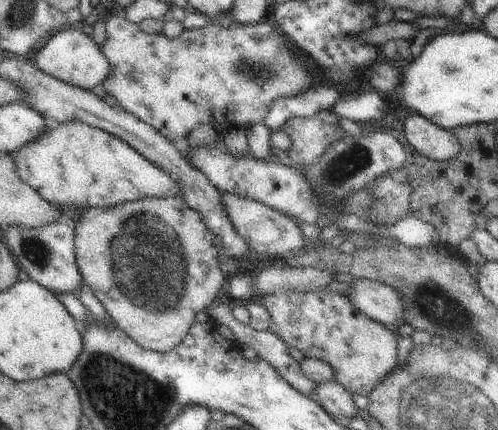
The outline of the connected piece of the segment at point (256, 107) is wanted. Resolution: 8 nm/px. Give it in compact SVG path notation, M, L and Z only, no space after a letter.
M113 16L106 21L106 40L102 44L100 50L106 56L108 64L110 64L110 74L106 76L106 80L102 82L106 94L114 96L117 100L117 106L123 108L126 112L135 114L142 122L149 124L156 131L160 132L164 138L170 142L180 145L184 143L186 138L198 128L198 125L210 124L216 132L224 134L230 130L242 129L246 132L251 126L258 123L264 123L267 112L272 103L277 98L288 98L293 95L305 92L310 88L319 86L319 74L309 65L305 58L299 54L298 46L290 43L290 40L278 31L278 28L268 24L268 22L256 22L254 24L233 23L228 27L221 26L218 23L211 22L208 26L199 29L185 28L181 35L175 38L168 38L164 33L159 35L151 35L142 32L140 27L128 20L126 17Z

